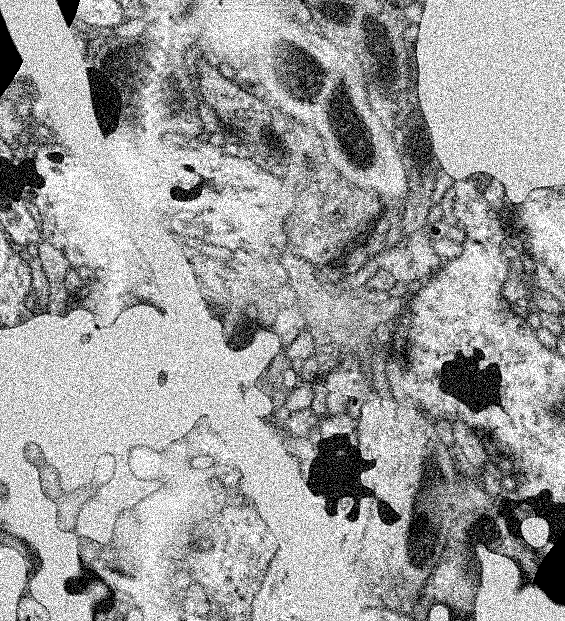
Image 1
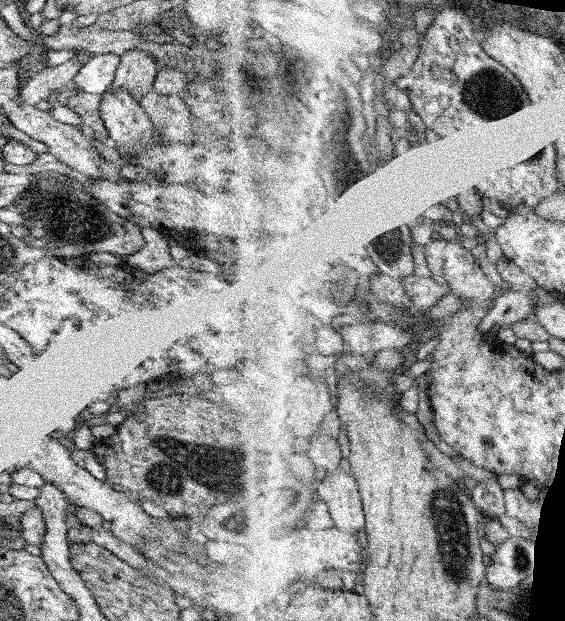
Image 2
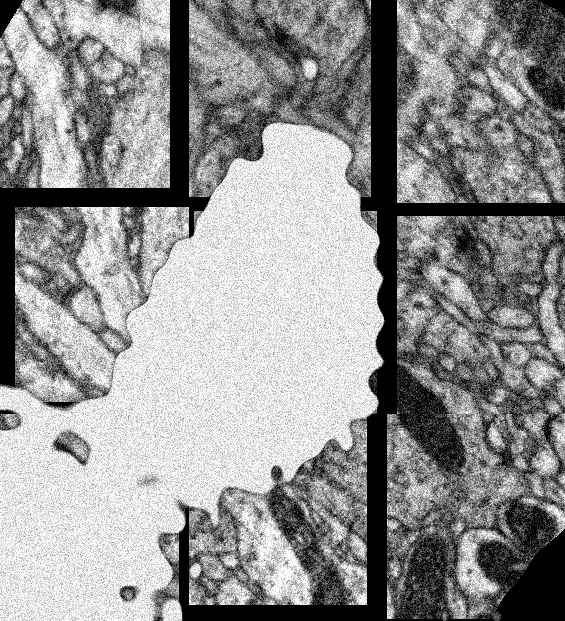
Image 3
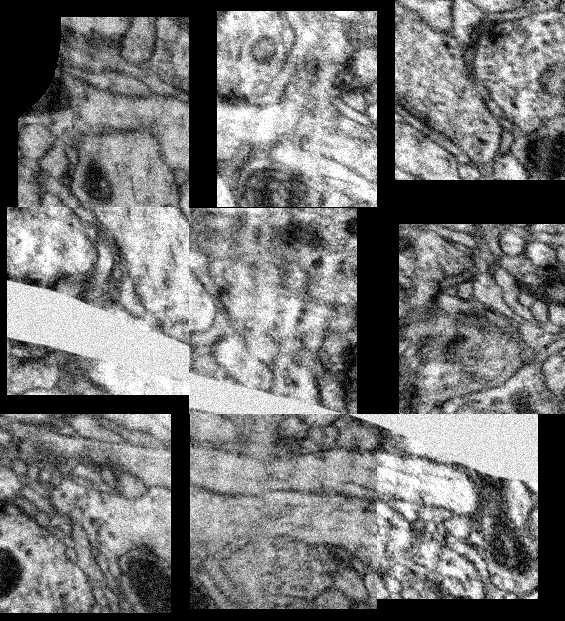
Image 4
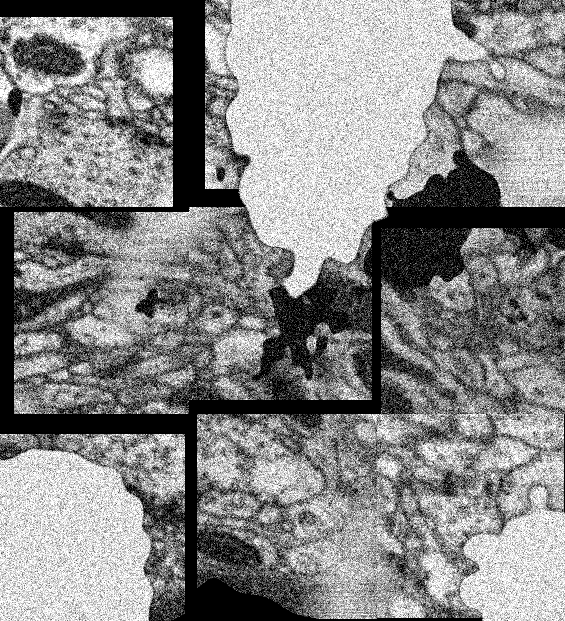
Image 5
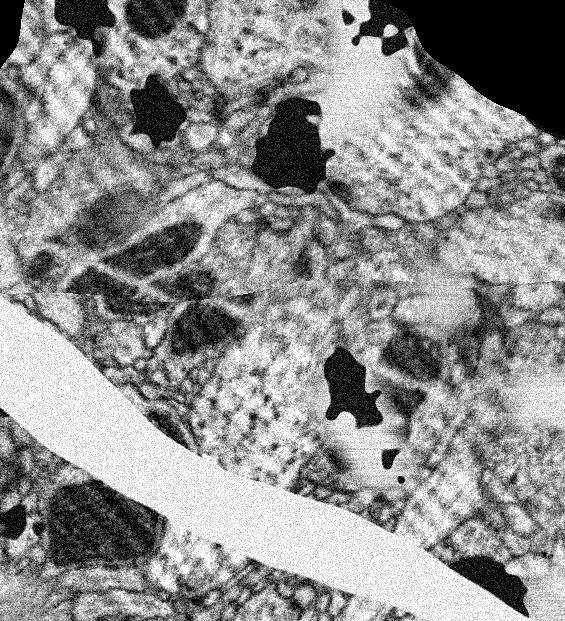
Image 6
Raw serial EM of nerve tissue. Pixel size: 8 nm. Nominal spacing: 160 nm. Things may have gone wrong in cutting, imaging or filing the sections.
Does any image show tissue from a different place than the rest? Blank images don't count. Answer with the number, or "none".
none

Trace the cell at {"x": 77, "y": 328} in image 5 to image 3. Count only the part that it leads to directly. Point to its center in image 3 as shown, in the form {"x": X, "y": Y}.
{"x": 452, "y": 285}

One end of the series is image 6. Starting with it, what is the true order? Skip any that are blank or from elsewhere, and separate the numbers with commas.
6, 1, 2, 4, 3, 5

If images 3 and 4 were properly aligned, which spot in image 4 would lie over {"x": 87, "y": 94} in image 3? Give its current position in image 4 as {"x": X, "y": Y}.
{"x": 48, "y": 192}

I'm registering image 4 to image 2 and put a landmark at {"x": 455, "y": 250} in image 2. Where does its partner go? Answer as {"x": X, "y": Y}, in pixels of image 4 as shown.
{"x": 56, "y": 465}

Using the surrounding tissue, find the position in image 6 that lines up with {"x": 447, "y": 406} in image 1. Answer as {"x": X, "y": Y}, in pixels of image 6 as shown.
{"x": 439, "y": 151}

